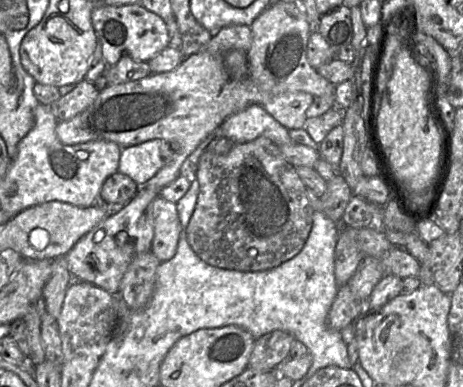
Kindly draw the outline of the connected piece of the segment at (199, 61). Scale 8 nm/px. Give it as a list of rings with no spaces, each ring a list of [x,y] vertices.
[[[230,25],[221,28],[213,34],[210,41],[197,53],[185,57],[178,67],[165,73],[150,75],[119,85],[108,85],[98,94],[93,104],[82,113],[67,121],[59,121],[56,135],[64,145],[75,145],[95,140],[111,141],[120,147],[138,145],[148,140],[160,139],[164,142],[176,141],[181,145],[180,152],[175,152],[174,158],[163,164],[162,168],[144,185],[145,189],[161,191],[163,187],[174,181],[182,173],[182,166],[188,156],[210,134],[216,131],[231,115],[238,113],[252,104],[262,106],[271,116],[287,129],[305,127],[306,110],[313,102],[314,96],[305,91],[283,94],[271,94],[261,89],[249,76],[245,80],[233,78],[225,65],[225,55],[231,50],[247,52],[252,43],[251,28],[247,25]]]

